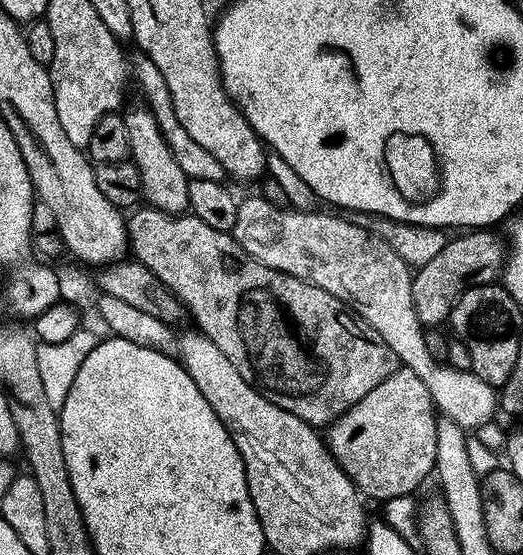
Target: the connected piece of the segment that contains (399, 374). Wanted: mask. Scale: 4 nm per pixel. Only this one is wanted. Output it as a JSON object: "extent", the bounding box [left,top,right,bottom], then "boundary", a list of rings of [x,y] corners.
{"extent":[324,366,439,502],"boundary":[[[399,366],[394,369],[394,372],[386,380],[381,380],[376,387],[368,394],[364,394],[364,398],[360,398],[360,402],[356,402],[343,416],[337,416],[330,425],[325,429],[324,439],[327,448],[334,456],[334,461],[342,467],[346,477],[352,481],[354,487],[358,489],[363,497],[383,502],[392,498],[400,498],[401,496],[409,496],[416,493],[418,487],[425,482],[426,479],[431,479],[432,473],[435,471],[434,463],[436,462],[436,426],[438,425],[439,417],[436,415],[436,409],[432,398],[428,394],[428,386],[424,386],[424,382],[420,382],[418,375],[405,366]]]}

